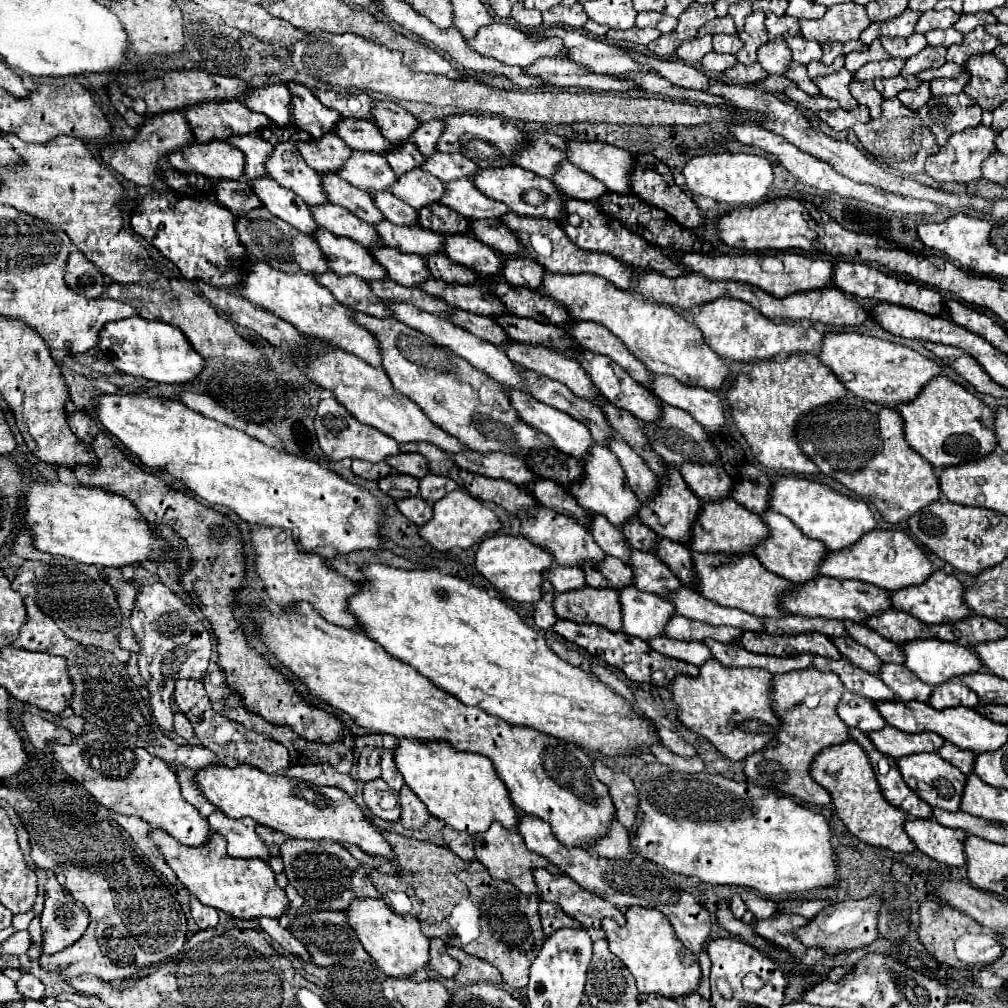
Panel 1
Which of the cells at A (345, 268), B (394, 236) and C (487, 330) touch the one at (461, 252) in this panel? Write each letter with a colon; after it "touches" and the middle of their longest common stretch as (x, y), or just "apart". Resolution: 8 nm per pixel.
A: apart
B: touches (445, 245)
C: apart

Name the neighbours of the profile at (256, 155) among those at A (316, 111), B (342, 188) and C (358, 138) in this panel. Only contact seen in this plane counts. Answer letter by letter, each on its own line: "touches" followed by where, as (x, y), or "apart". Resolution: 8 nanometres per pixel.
A: apart
B: apart
C: apart

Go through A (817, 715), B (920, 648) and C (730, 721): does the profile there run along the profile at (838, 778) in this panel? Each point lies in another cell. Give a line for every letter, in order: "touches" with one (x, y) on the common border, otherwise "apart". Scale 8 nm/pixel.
A: touches (812, 762)
B: apart
C: apart

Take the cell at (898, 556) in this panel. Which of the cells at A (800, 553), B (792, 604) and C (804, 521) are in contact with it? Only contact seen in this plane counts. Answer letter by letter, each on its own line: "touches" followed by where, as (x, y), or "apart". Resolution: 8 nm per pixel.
A: touches (822, 562)
B: touches (857, 580)
C: touches (854, 543)

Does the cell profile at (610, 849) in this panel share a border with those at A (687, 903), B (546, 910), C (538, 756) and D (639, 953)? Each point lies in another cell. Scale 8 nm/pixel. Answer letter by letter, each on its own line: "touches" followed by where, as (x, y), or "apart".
A: touches (611, 858)
B: apart
C: touches (604, 836)
D: apart

